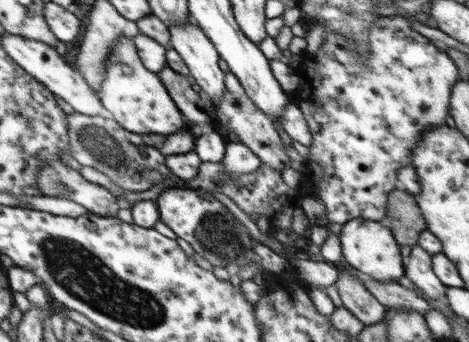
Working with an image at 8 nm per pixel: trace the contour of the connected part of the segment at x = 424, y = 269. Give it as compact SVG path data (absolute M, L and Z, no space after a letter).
M418 244L412 246L405 275L432 299L442 299L445 297L446 285L433 272L431 257L432 255Z

